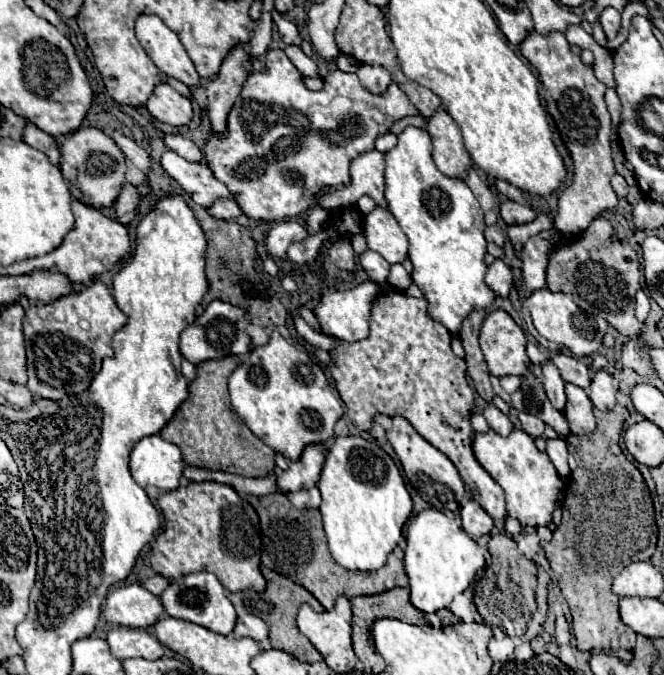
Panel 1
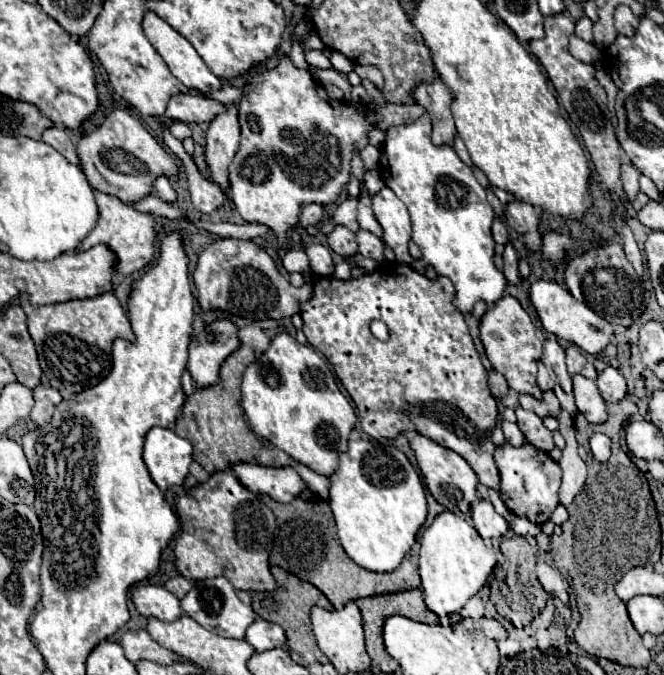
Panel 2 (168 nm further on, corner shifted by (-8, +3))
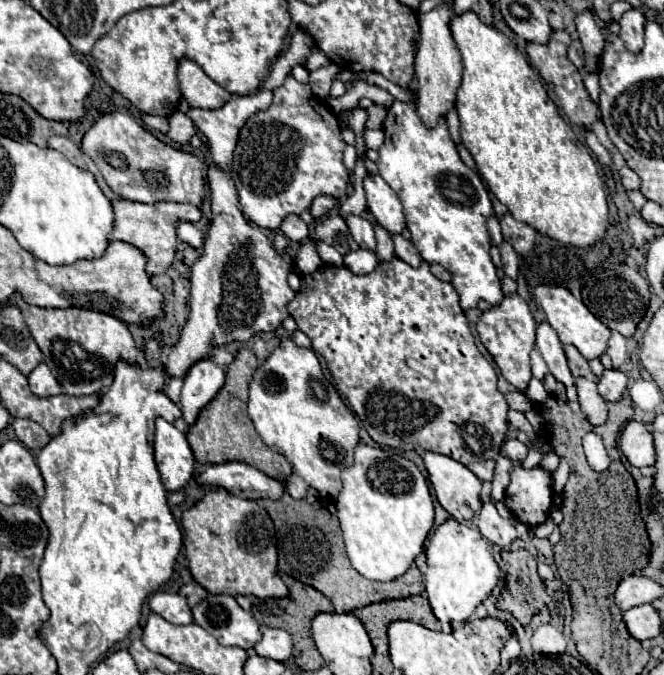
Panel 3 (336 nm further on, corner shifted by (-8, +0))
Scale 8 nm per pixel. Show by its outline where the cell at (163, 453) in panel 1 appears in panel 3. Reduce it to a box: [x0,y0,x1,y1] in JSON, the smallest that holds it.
[155,420,195,492]

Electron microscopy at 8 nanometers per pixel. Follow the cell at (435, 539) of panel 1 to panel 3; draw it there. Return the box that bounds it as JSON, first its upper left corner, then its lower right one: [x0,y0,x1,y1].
[425,518,499,624]

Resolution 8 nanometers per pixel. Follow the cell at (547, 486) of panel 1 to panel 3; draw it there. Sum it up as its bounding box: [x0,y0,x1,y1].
[505,464,553,528]

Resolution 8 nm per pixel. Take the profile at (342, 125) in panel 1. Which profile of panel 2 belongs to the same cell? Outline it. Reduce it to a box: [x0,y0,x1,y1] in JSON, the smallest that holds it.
[229,55,373,245]

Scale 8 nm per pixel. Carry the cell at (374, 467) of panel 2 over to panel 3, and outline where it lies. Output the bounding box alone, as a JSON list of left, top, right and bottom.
[337,444,435,582]

